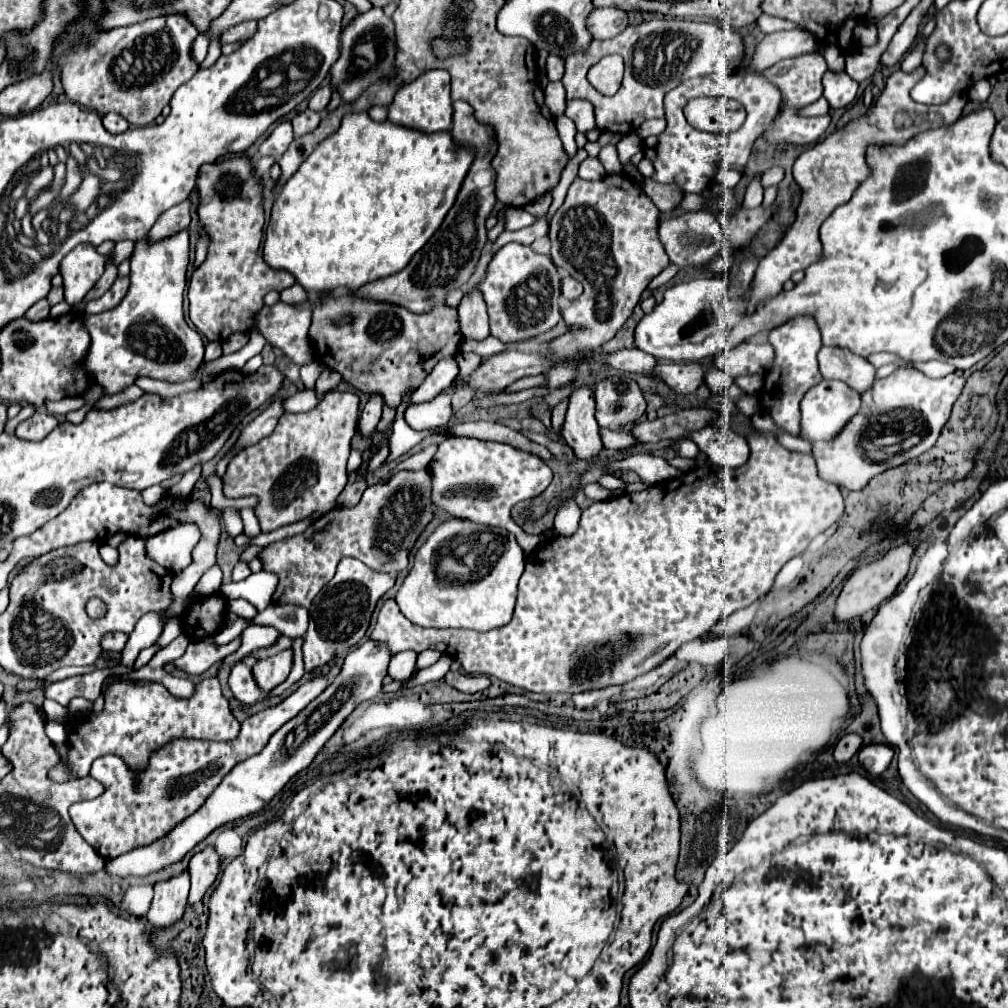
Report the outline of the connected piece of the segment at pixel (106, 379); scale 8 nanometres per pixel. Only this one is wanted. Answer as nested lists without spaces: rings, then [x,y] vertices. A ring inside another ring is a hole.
[[[186,230],[156,244],[140,240],[136,242],[132,256],[132,284],[124,300],[108,312],[84,316],[84,324],[92,336],[92,346],[84,366],[96,376],[96,382],[104,388],[106,396],[118,394],[132,386],[138,376],[150,376],[164,382],[184,382],[198,378],[198,370],[204,362],[204,342],[202,336],[186,324],[182,312],[186,266]]]

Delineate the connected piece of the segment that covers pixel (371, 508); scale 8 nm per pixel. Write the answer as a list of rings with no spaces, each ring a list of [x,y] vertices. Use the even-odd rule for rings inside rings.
[[[428,470],[398,472],[388,484],[366,488],[358,506],[338,506],[316,520],[304,534],[266,546],[260,554],[264,568],[276,572],[280,578],[272,602],[310,608],[322,586],[334,578],[336,566],[344,556],[356,558],[376,572],[396,574],[404,570],[408,566],[408,550],[432,520],[434,506],[430,492],[432,484]]]

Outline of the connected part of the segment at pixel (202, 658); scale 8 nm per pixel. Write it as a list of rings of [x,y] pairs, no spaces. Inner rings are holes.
[[[240,636],[224,646],[216,646],[212,638],[190,640],[186,654],[174,660],[174,666],[190,675],[199,675],[208,670],[218,660],[226,658],[240,648]]]

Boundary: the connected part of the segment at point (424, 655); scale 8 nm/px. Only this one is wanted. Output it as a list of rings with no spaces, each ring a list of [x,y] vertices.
[[[424,650],[418,654],[418,662],[416,662],[416,668],[426,668],[426,666],[432,666],[442,654],[438,650]]]

